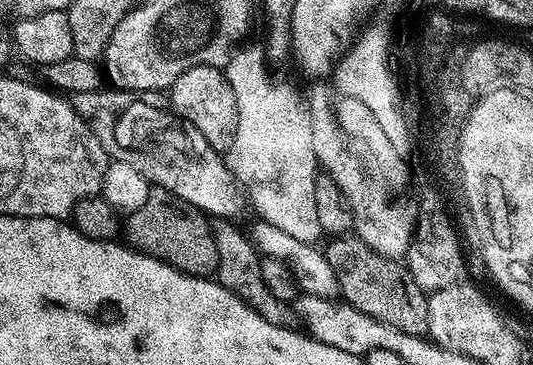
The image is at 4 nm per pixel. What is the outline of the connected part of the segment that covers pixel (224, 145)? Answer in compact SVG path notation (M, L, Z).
M191 67L170 88L171 110L217 153L226 153L236 132L236 102L225 72L219 67Z

